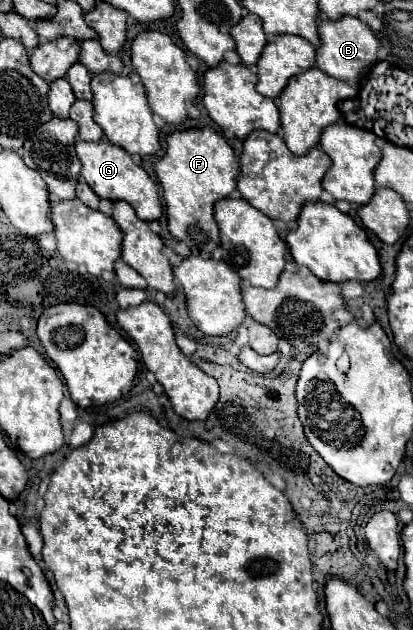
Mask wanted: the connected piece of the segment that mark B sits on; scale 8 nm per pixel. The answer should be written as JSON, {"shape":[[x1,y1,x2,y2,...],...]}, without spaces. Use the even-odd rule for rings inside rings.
{"shape":[[343,16,339,22,319,18,317,24,319,24,321,46,317,50,315,66,319,66,325,74,345,80,345,82,355,82,355,80,361,80,361,76,365,76,373,64,377,64,379,42,373,34,373,30,367,24,363,24,359,18]]}

